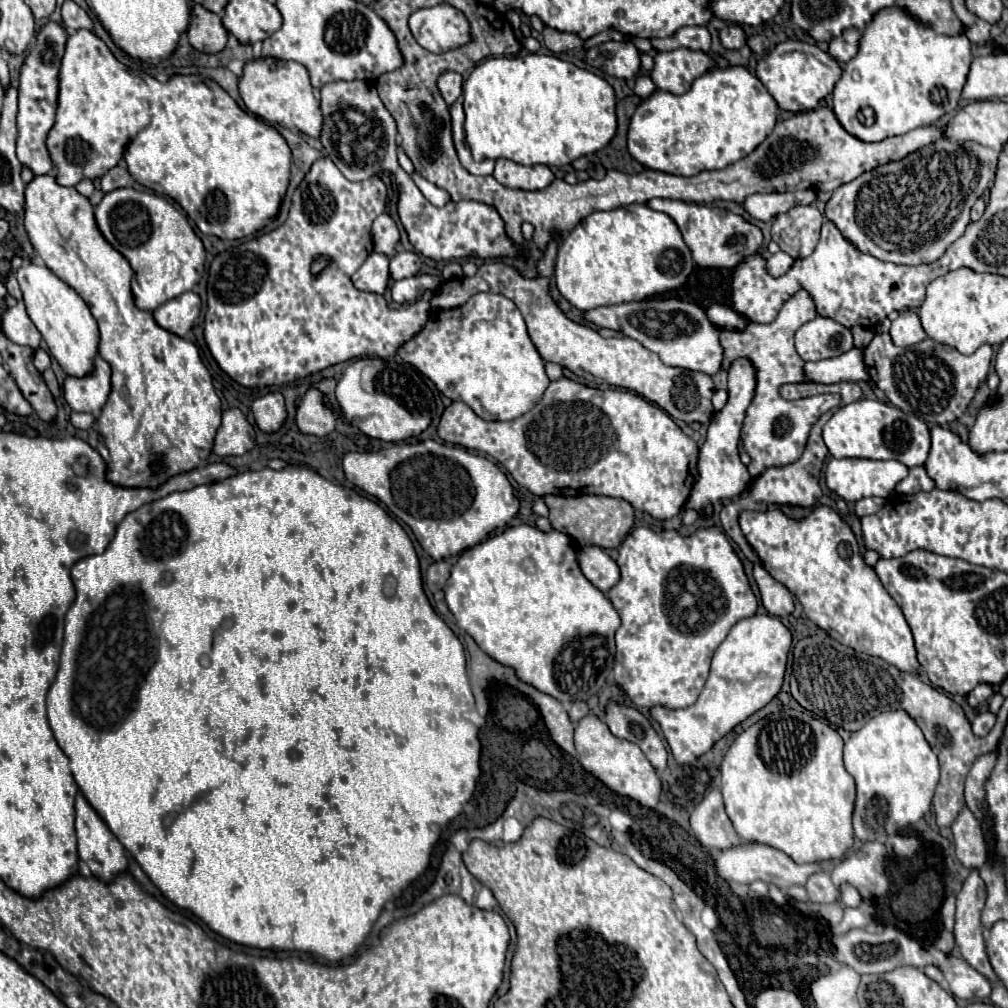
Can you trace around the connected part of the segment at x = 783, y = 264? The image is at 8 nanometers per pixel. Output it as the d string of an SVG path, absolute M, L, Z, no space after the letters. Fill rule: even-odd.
M779 251L779 253L767 257L767 265L765 267L767 267L767 273L771 277L781 277L781 275L787 273L787 269L791 267L791 263L793 263L793 259L787 253Z

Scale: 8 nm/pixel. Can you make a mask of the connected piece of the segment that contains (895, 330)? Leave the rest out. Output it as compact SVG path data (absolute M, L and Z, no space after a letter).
M901 311L899 317L891 323L891 339L897 347L909 347L923 341L927 335L921 327L919 315L915 311Z

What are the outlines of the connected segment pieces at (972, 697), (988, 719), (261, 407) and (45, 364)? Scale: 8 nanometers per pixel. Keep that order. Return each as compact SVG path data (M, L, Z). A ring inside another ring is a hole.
M977 685L977 687L967 695L967 703L969 703L971 707L977 707L979 703L987 701L991 695L993 695L993 687L991 687L991 685Z
M989 711L979 713L979 715L975 717L975 721L971 723L973 735L975 735L975 737L983 737L983 735L987 735L987 733L991 731L993 725L995 725L995 715L993 715L993 713L989 713Z
M269 393L269 395L253 401L251 411L263 433L275 433L281 429L281 427L277 427L277 415L279 415L281 403L283 403L283 397L279 393Z
M35 349L33 351L33 363L35 363L35 367L37 367L37 371L39 373L43 373L45 369L49 369L49 365L51 365L51 359L49 359L49 355L43 351L43 349Z

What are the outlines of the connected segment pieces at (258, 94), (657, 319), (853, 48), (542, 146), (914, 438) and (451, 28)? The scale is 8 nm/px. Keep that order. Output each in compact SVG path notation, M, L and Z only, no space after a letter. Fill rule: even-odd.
M271 57L253 59L253 61L245 63L243 77L239 79L239 91L241 91L241 97L243 97L245 105L247 105L247 109L251 113L255 113L257 117L261 117L263 121L273 123L273 125L283 125L287 129L295 127L301 133L319 139L319 131L323 129L323 115L319 111L319 101L313 95L313 87L311 87L307 69L301 63L295 63L295 61L277 61L277 59L271 59Z
M645 299L639 303L621 303L597 307L585 313L585 319L597 327L621 331L623 335L639 341L649 351L657 353L665 365L683 367L689 371L701 371L715 375L721 367L723 351L719 345L721 329L713 325L703 307L679 299Z
M855 27L843 31L841 37L835 37L835 39L829 43L829 53L831 53L841 65L845 65L847 61L851 61L851 59L857 55L861 35L863 35L863 31L855 29Z
M531 53L517 59L495 57L479 63L463 83L463 107L465 139L475 161L495 161L505 157L521 165L567 165L577 157L603 149L613 139L617 129L613 87L599 75L551 55Z
M859 399L855 403L839 407L823 427L823 441L835 459L845 457L877 459L877 461L895 459L907 465L909 469L921 467L931 449L931 433L925 421L877 399L873 401Z
M449 3L415 11L409 17L409 29L415 41L431 53L447 53L471 41L467 17Z

